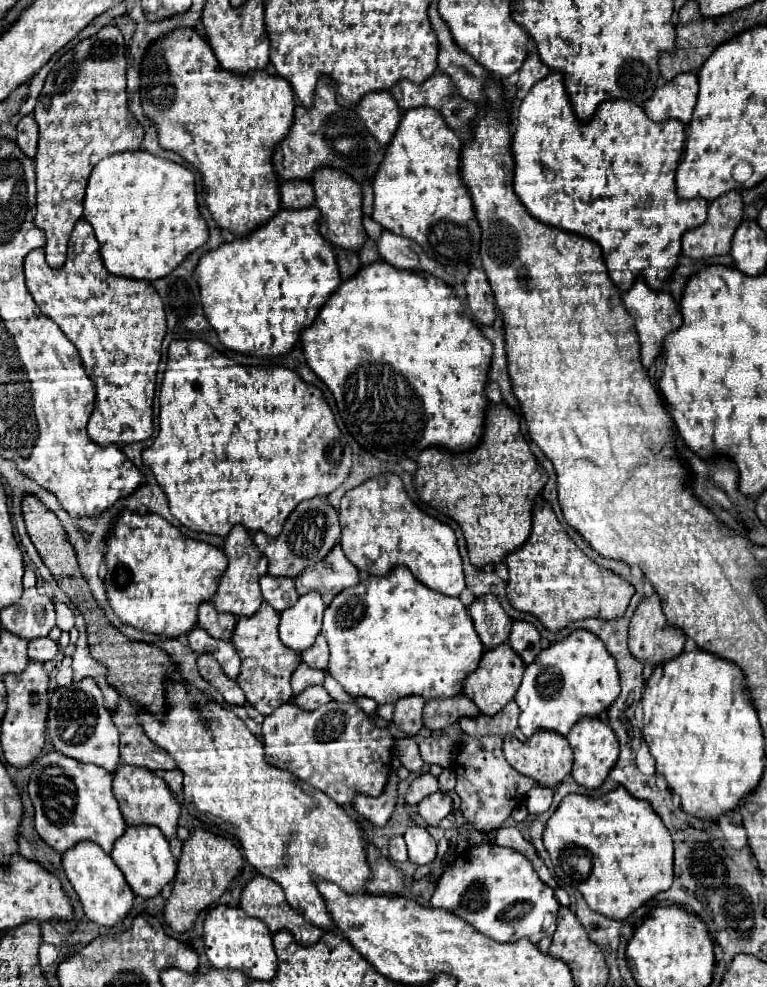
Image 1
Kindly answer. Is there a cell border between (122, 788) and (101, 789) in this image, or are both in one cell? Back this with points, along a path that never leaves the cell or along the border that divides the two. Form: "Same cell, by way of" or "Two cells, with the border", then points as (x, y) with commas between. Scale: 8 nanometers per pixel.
Two cells, with the border (113, 775), (112, 791), (115, 795), (115, 798), (117, 799), (117, 802), (119, 803), (123, 818), (125, 819), (125, 822), (128, 825)

